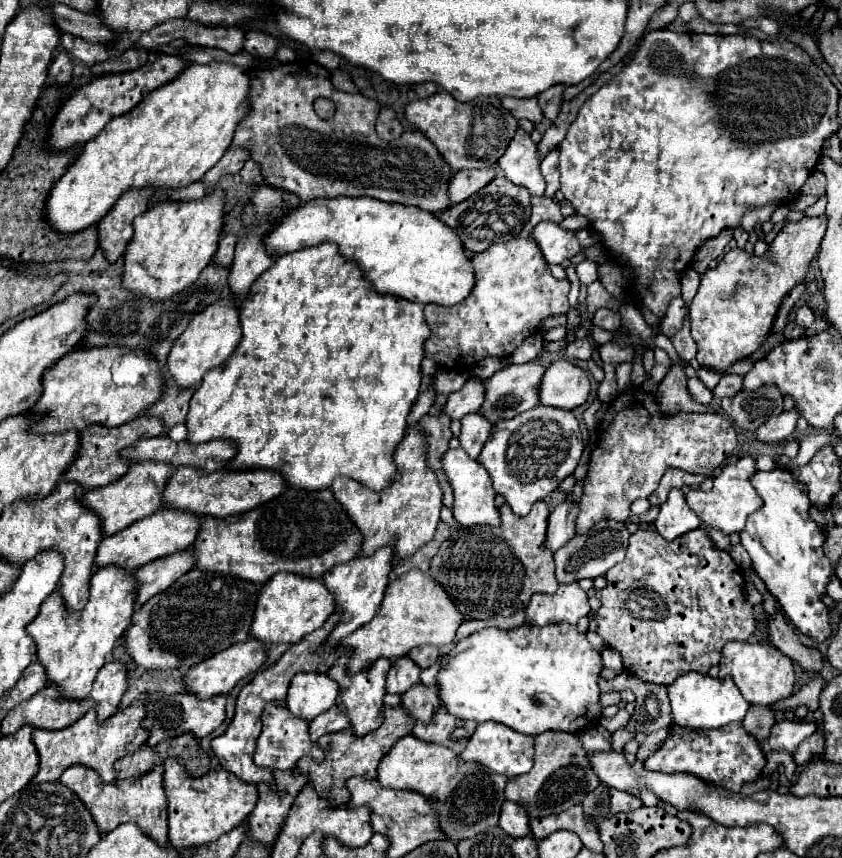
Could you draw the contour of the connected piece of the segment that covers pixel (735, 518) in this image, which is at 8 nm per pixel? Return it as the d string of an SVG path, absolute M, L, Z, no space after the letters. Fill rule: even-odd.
M744 454L738 462L722 468L722 472L714 478L714 488L710 492L702 492L702 490L690 490L688 492L686 500L702 522L712 524L714 528L722 530L724 534L742 532L748 514L762 508L762 498L758 496L758 492L750 484L750 476L756 472L754 462L756 462L754 454Z

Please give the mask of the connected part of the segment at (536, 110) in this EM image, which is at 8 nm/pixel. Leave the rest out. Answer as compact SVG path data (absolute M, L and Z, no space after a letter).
M502 98L502 106L510 112L514 112L514 116L520 118L528 118L530 122L538 124L542 122L542 110L538 106L536 98Z

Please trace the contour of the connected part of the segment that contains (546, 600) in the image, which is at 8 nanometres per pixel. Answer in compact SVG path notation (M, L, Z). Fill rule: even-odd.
M578 582L560 584L554 594L534 594L526 606L526 622L536 626L570 622L576 624L582 616L590 614L588 594Z

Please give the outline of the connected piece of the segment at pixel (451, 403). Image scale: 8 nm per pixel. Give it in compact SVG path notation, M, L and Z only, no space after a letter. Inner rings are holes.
M470 378L462 390L458 392L452 392L448 396L448 402L444 406L444 412L454 420L460 420L464 418L466 414L470 412L476 412L480 410L480 406L484 404L484 396L486 396L486 388L482 384L480 378Z

